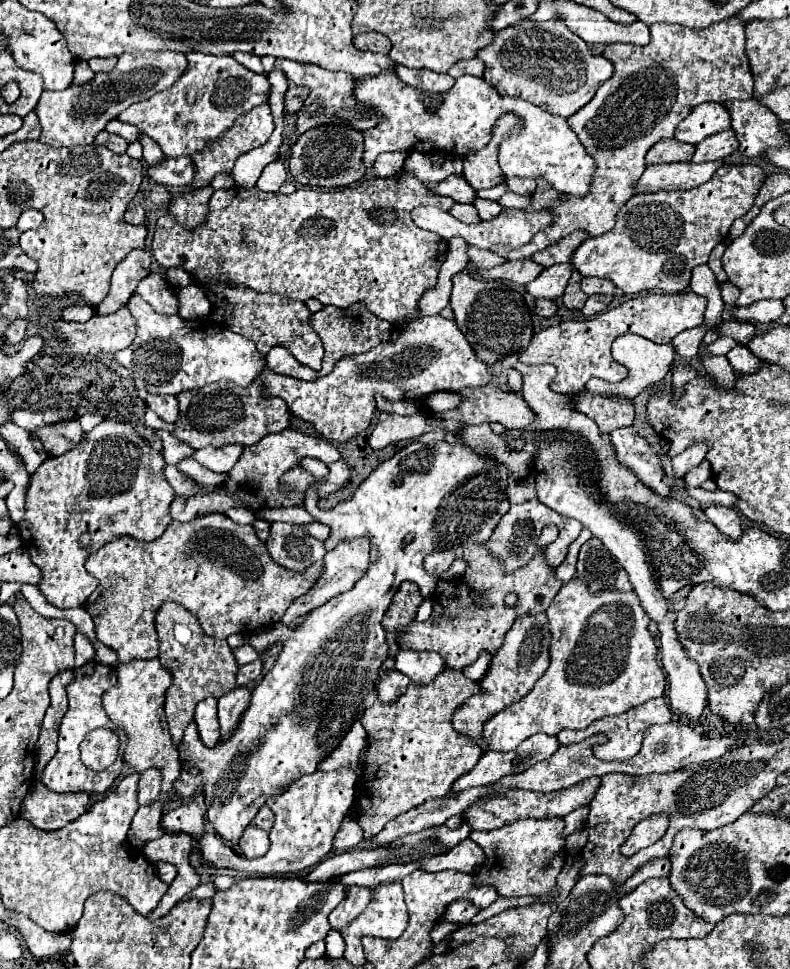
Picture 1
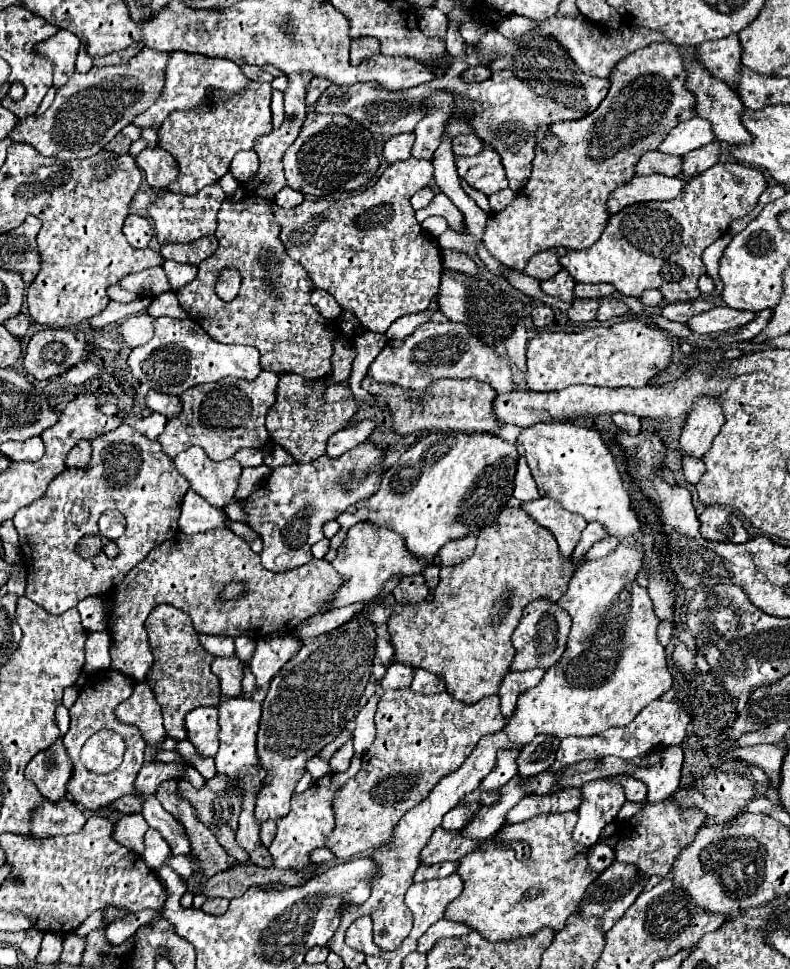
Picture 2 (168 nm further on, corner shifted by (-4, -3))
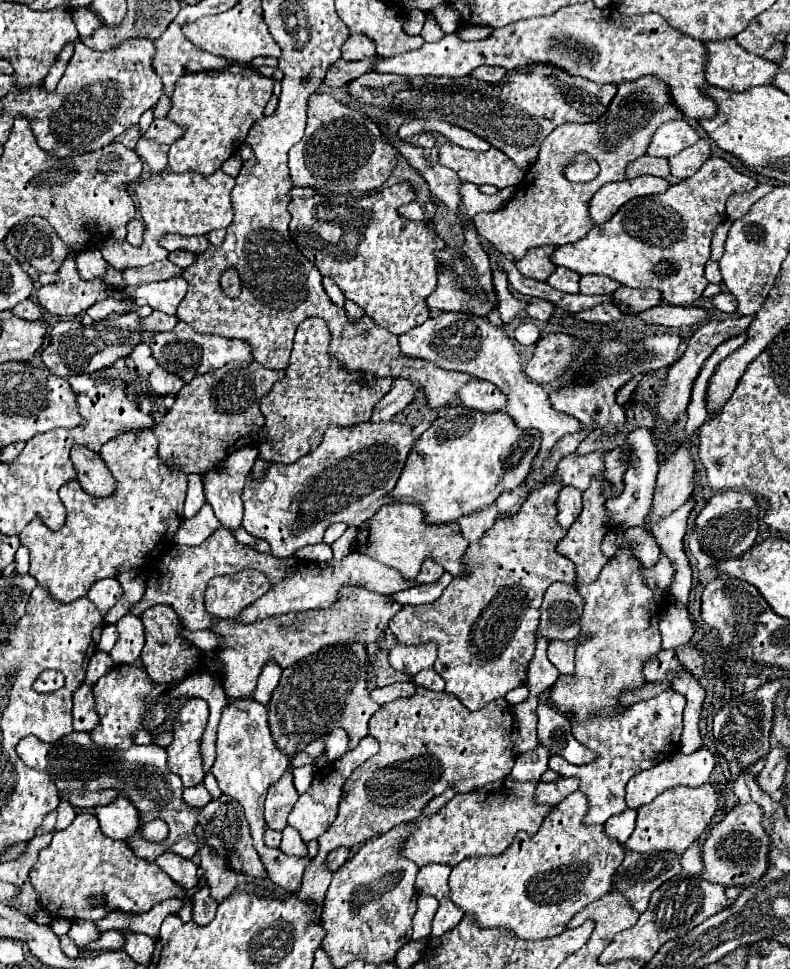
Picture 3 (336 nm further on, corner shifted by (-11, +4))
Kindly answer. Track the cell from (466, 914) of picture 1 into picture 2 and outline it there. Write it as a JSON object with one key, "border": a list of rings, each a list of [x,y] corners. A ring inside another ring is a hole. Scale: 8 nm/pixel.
{"border":[[[568,811],[562,815],[538,815],[524,823],[504,825],[494,839],[482,839],[480,847],[474,853],[468,853],[460,859],[458,875],[464,877],[464,891],[456,901],[452,901],[446,909],[446,919],[466,923],[474,927],[484,937],[494,935],[494,941],[508,941],[518,939],[536,933],[540,927],[552,927],[554,931],[564,929],[566,919],[576,911],[576,905],[580,903],[586,887],[598,877],[598,873],[588,873],[588,861],[586,861],[586,849],[584,845],[576,845],[572,841],[572,829],[578,821],[576,811]],[[512,841],[524,841],[530,845],[530,857],[526,861],[518,861],[514,851],[510,849]]]}

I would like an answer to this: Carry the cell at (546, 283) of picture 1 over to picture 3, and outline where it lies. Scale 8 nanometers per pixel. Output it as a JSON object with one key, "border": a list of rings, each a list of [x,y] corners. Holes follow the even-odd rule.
{"border":[[[555,268],[555,272],[547,278],[549,286],[555,286],[555,290],[561,292],[579,292],[579,274],[567,268]]]}

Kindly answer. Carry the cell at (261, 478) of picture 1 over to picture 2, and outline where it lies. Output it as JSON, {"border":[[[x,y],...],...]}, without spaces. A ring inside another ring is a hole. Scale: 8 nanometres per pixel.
{"border":[[[364,419],[360,421],[358,425],[354,427],[346,427],[338,433],[334,433],[330,439],[328,439],[328,449],[326,449],[326,455],[328,457],[340,457],[342,453],[346,453],[348,449],[364,443],[368,439],[368,435],[372,433],[374,429],[374,421],[372,419]]]}

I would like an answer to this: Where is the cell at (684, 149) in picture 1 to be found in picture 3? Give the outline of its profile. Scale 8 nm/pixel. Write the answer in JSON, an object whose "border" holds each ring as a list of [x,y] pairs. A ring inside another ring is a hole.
{"border":[[[639,156],[635,162],[631,162],[625,168],[625,178],[637,178],[637,176],[659,176],[667,178],[669,176],[669,166],[667,158],[651,158],[651,156]]]}

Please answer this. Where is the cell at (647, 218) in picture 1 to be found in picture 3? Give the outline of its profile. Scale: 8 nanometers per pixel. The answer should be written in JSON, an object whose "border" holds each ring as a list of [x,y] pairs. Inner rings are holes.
{"border":[[[709,158],[693,176],[663,194],[629,200],[611,220],[593,226],[585,238],[557,248],[549,260],[581,276],[603,274],[629,288],[657,288],[667,304],[691,306],[709,284],[703,268],[711,258],[713,230],[725,220],[727,196],[755,186],[751,176],[739,174],[727,160]]]}

